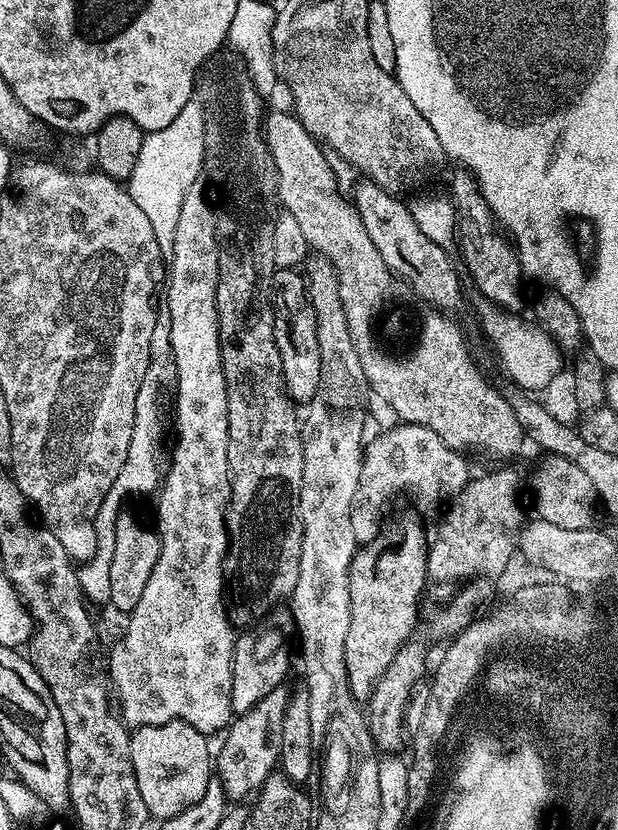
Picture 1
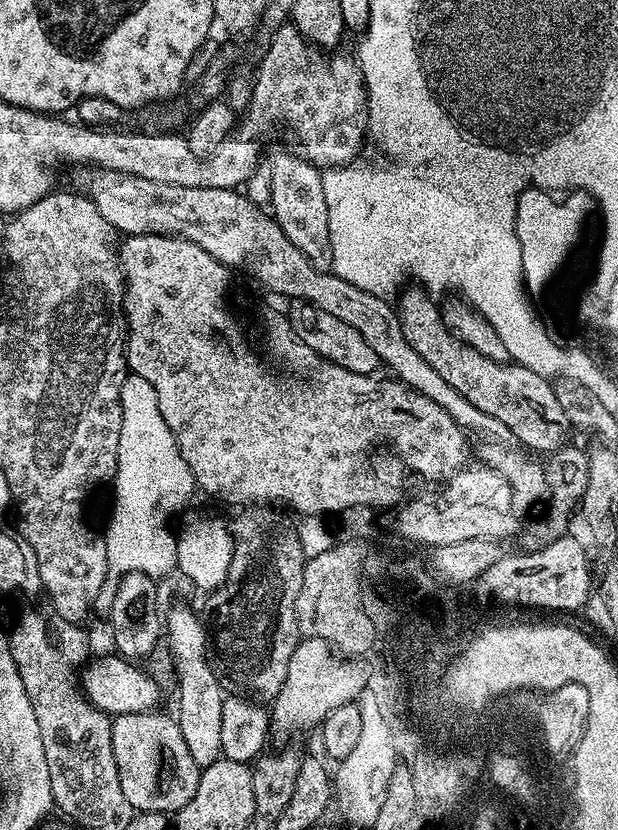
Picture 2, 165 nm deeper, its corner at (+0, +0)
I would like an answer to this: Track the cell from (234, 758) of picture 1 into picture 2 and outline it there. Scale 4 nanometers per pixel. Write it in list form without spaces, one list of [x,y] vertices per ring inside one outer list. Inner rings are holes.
[[[310,636],[301,639],[294,654],[290,654],[286,682],[270,704],[271,735],[284,740],[303,728],[319,729],[332,711],[353,703],[365,688],[362,668],[355,667],[352,659],[341,656],[322,638]]]

